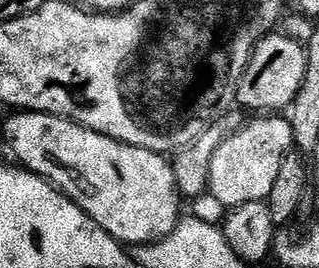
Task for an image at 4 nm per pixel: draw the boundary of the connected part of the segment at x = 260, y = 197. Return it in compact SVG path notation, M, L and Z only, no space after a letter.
M256 116L249 126L240 131L229 133L228 138L214 152L214 160L210 160L210 180L208 194L216 197L224 205L231 208L238 204L263 202L270 196L270 188L274 188L274 180L282 168L282 160L293 153L292 129L284 116Z

